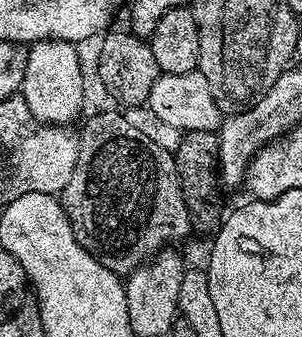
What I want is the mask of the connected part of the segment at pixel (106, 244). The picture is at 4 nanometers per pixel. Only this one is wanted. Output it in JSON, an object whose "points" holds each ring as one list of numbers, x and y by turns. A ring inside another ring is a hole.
{"points":[[121,112,98,113,83,123,76,167,60,200,76,239,101,265,119,275,129,275,158,250,192,233,173,152,156,147]]}

